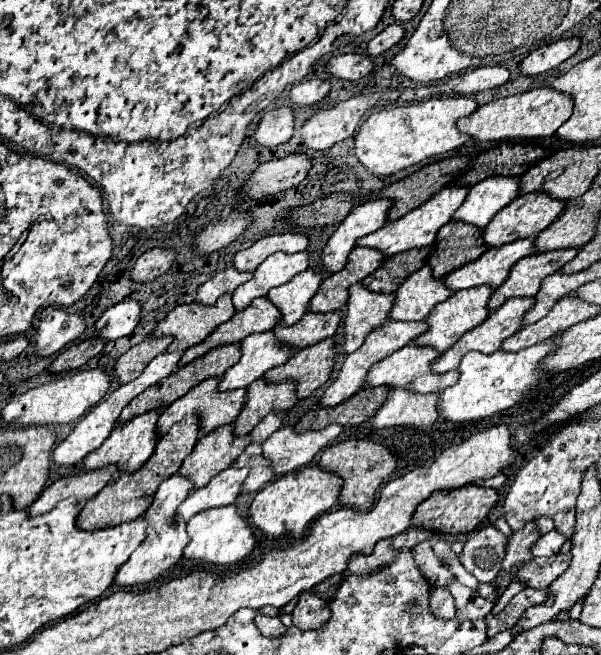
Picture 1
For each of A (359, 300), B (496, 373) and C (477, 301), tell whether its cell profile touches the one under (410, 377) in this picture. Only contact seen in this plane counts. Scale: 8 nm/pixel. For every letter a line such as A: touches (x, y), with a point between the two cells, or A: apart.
A: apart
B: touches (451, 385)
C: touches (426, 346)

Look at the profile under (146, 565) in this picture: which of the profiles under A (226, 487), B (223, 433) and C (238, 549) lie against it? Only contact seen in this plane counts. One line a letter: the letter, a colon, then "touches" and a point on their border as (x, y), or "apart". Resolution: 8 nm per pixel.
A: touches (179, 505)
B: touches (186, 479)
C: touches (188, 540)

